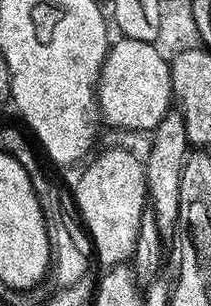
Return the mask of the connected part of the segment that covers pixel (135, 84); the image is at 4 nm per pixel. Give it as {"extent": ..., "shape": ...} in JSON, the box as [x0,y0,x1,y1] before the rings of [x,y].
{"extent":[98,37,174,132],"shape":[[[118,37],[110,44],[106,52],[106,60],[102,66],[102,72],[98,78],[98,109],[103,120],[106,119],[114,127],[123,127],[126,131],[153,132],[156,125],[172,110],[174,90],[172,89],[172,77],[170,76],[170,64],[167,56],[158,52],[159,48],[148,41],[136,41],[125,37]]]}

